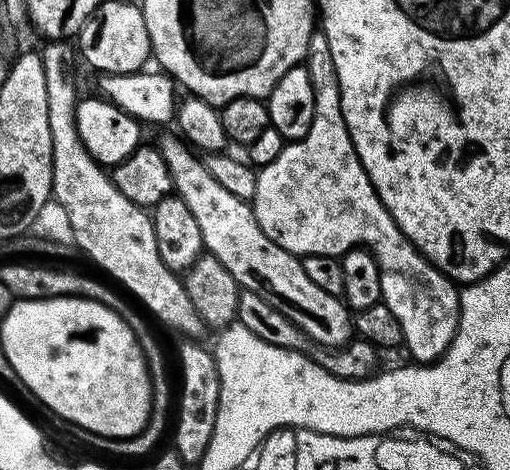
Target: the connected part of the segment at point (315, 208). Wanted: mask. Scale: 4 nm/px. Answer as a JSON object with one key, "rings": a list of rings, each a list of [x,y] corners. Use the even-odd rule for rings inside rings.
{"rings":[[[316,30],[311,35],[309,42],[309,50],[305,67],[309,70],[309,82],[313,82],[313,126],[309,126],[309,134],[305,134],[303,140],[292,140],[284,143],[281,154],[277,154],[277,158],[273,158],[273,162],[262,165],[255,173],[255,193],[250,200],[251,209],[255,211],[257,222],[261,226],[261,230],[265,230],[265,234],[269,234],[271,240],[275,240],[285,250],[289,250],[294,256],[305,257],[311,255],[325,255],[341,258],[351,248],[365,248],[373,254],[373,258],[377,262],[377,266],[381,270],[381,290],[383,291],[382,303],[389,306],[389,310],[393,314],[393,318],[397,318],[397,326],[401,326],[401,334],[403,335],[403,344],[412,361],[421,364],[434,364],[440,356],[445,354],[445,350],[453,342],[453,338],[457,334],[457,326],[459,325],[459,288],[454,280],[447,277],[441,270],[437,270],[427,261],[417,250],[417,246],[413,246],[413,242],[409,242],[409,238],[405,238],[405,234],[401,230],[401,226],[397,226],[397,222],[393,222],[393,214],[389,214],[389,210],[385,210],[385,206],[381,202],[381,198],[377,198],[377,190],[373,186],[373,182],[369,182],[369,174],[365,174],[365,166],[361,166],[361,158],[357,158],[357,150],[353,146],[353,142],[349,138],[349,130],[345,126],[345,114],[341,114],[341,90],[337,82],[337,66],[333,66],[333,54],[329,54],[329,42],[325,38],[325,34],[321,30]]]}

